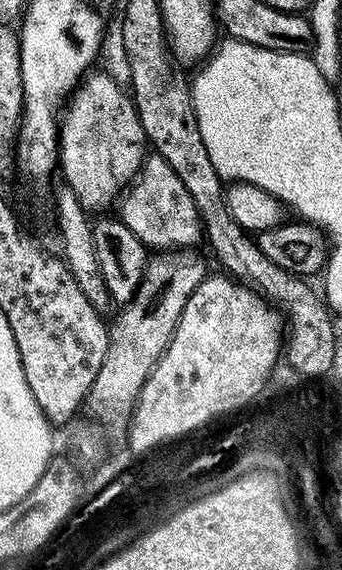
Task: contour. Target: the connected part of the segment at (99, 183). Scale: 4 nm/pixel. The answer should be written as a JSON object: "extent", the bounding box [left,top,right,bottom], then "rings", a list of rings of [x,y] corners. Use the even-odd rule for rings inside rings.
{"extent":[59,71,147,210],"rings":[[[90,71],[75,88],[60,119],[59,170],[83,210],[105,209],[134,181],[147,157],[144,126],[132,95],[109,74]]]}

